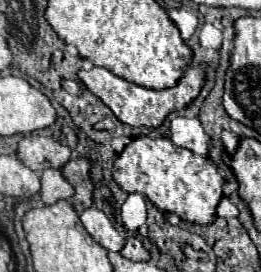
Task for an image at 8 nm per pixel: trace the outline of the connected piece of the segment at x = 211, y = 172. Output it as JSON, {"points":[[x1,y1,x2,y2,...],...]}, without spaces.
{"points":[[165,136,133,138,113,160,113,178,121,190,129,194,139,192,161,212,173,212,181,220,195,224,211,224,211,220,215,220,215,208,223,198,225,184,217,166,209,158,195,156,191,150,171,144]]}

